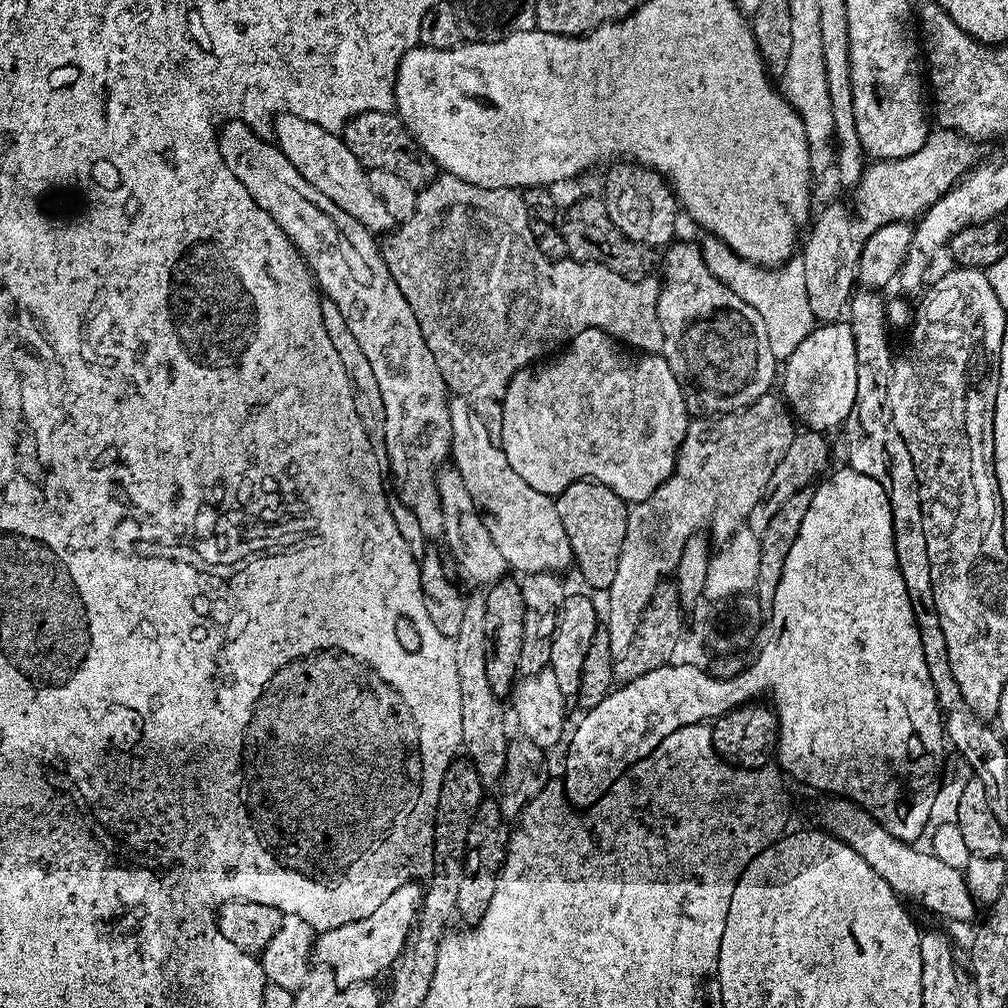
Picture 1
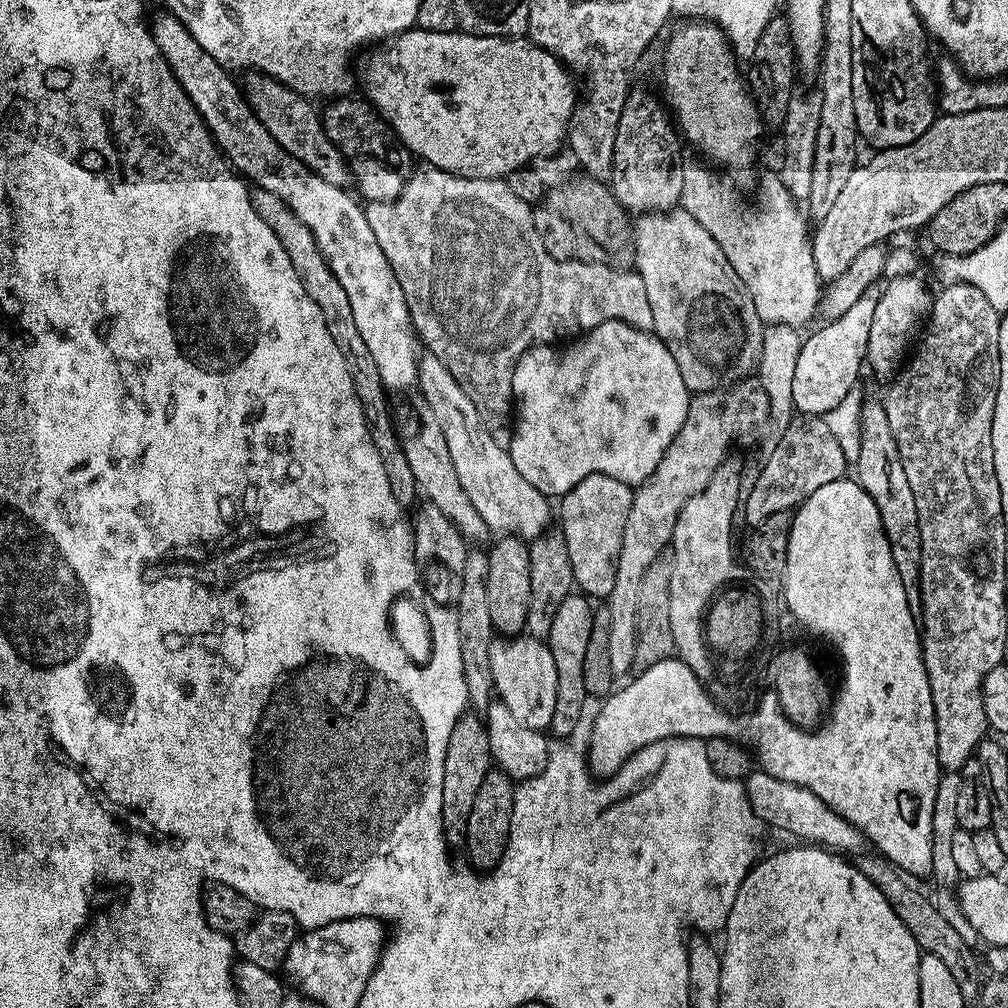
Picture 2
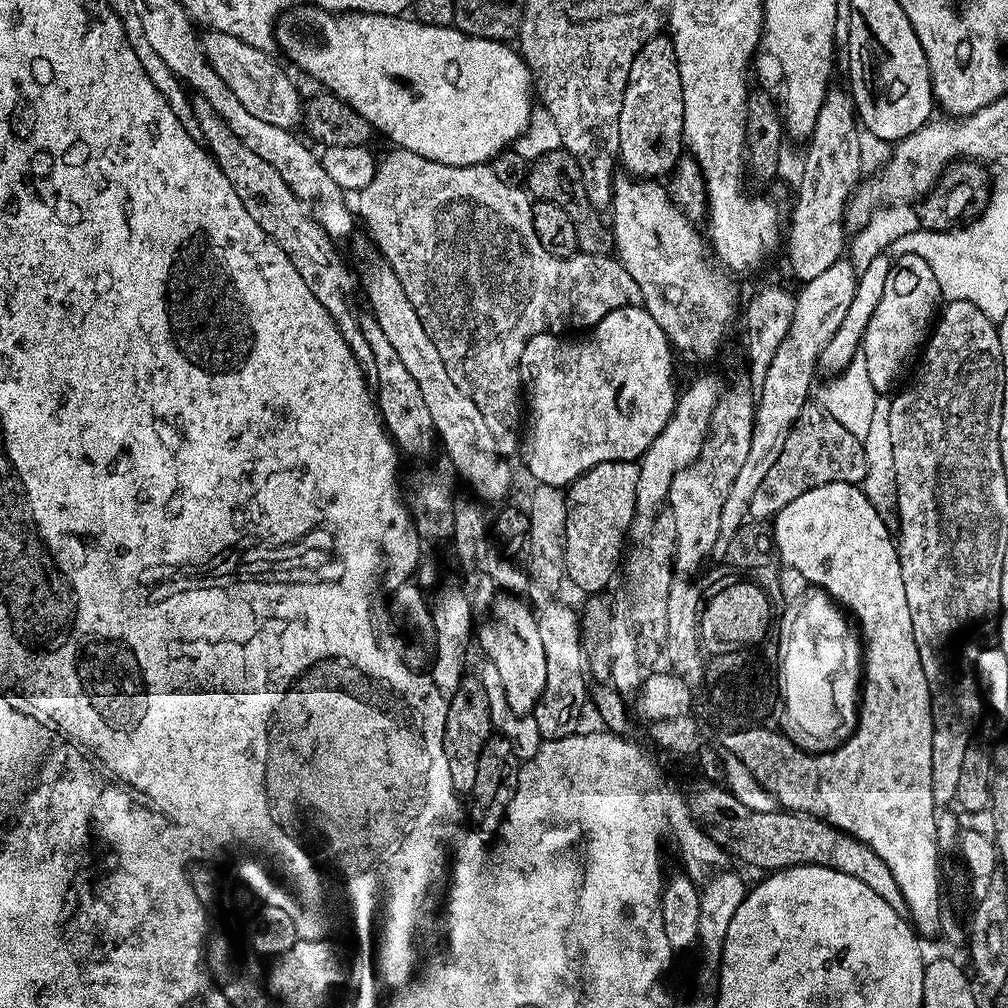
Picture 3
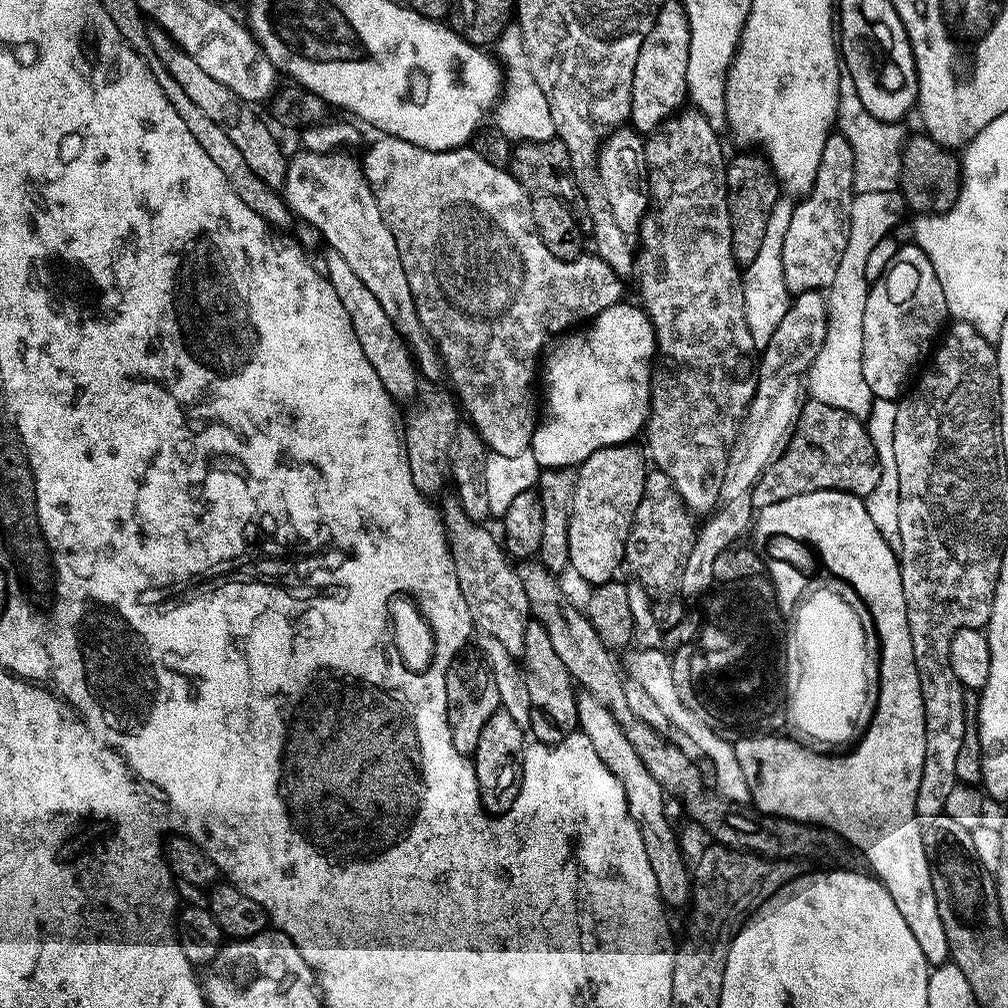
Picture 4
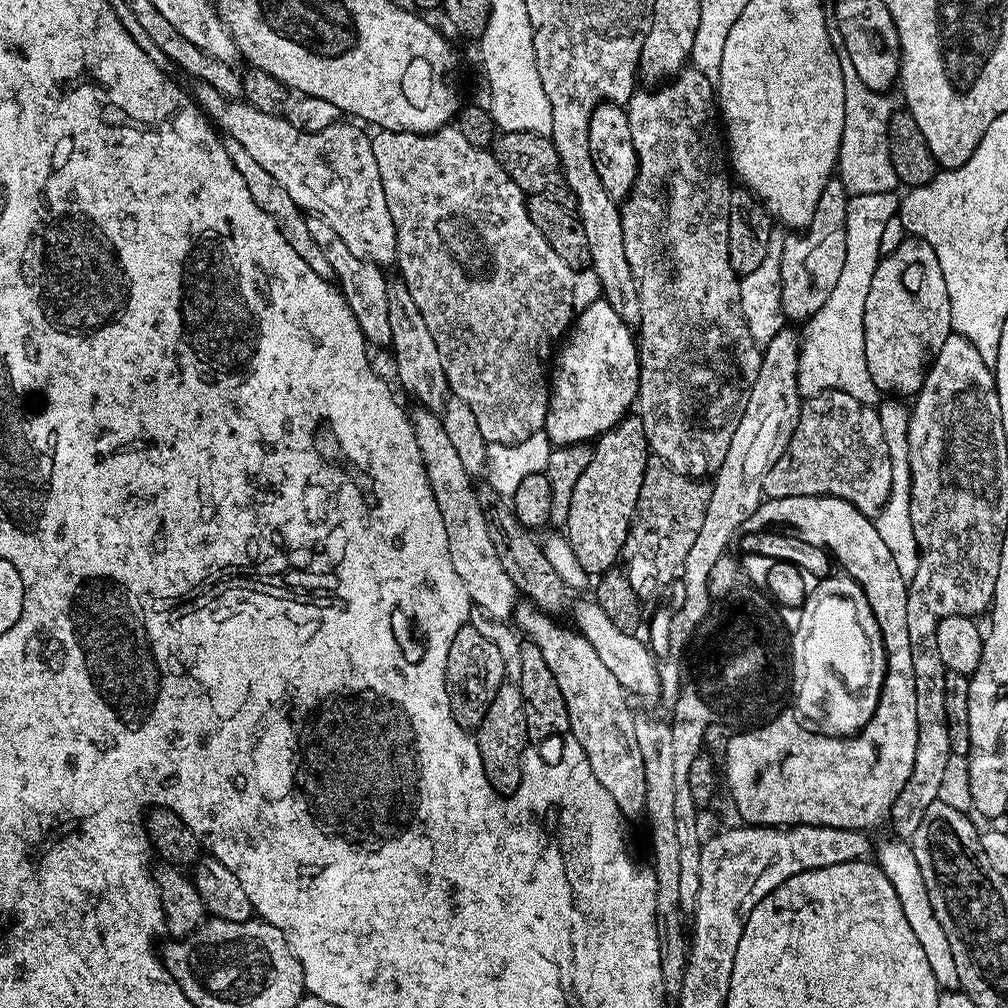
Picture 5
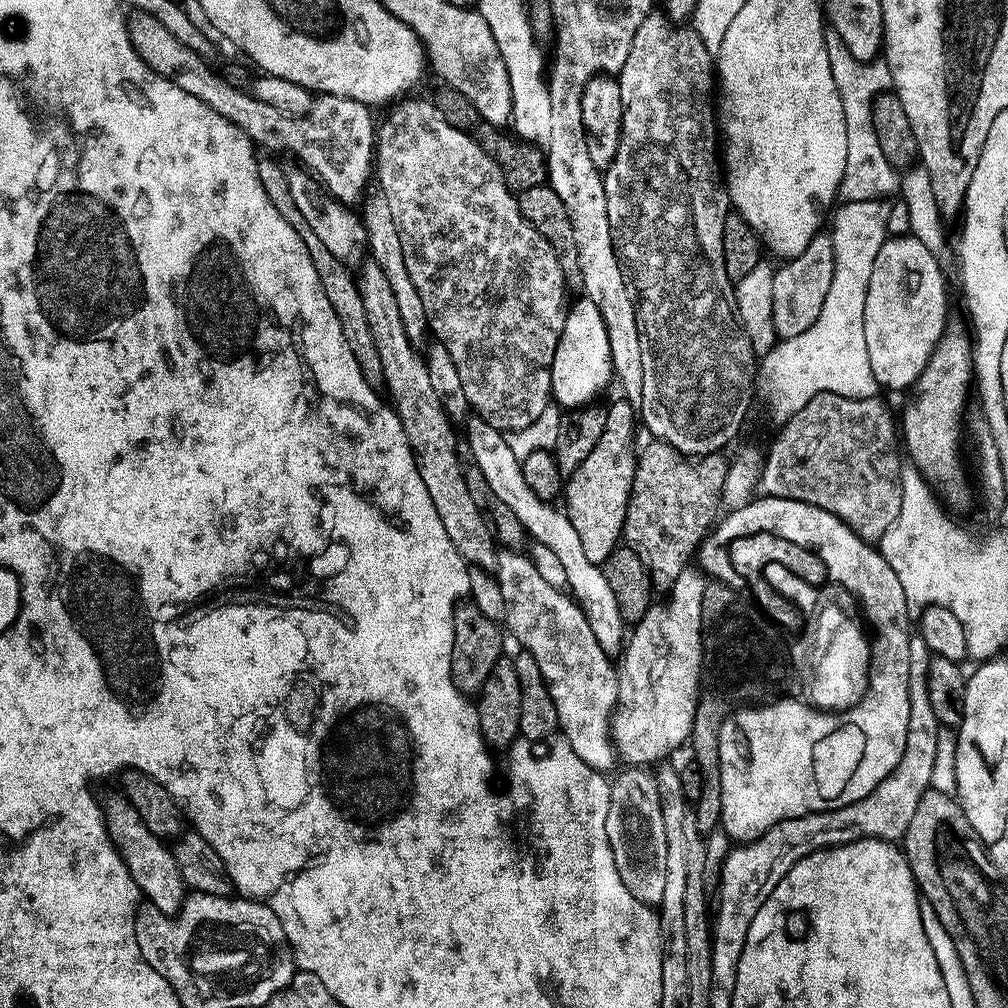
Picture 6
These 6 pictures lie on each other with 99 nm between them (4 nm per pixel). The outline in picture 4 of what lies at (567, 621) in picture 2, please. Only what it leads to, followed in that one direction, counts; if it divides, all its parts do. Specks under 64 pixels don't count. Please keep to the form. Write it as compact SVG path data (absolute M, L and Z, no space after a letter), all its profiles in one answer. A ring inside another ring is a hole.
M532 618L529 619L524 635L522 653L522 675L526 682L526 694L530 694L530 732L541 740L541 745L554 746L562 742L562 738L578 728L578 706L576 705L577 689L574 679L566 670L562 658L554 651L550 642L550 634L546 634L546 626Z

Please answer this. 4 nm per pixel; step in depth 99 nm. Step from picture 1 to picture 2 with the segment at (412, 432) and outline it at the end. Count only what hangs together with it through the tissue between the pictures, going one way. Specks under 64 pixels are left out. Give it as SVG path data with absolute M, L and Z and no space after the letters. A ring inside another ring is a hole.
M163 15L151 17L154 42L174 78L203 118L223 159L245 181L253 180L256 188L277 196L308 227L310 234L314 234L322 258L326 258L342 290L346 290L358 334L362 334L362 342L366 342L374 357L385 389L389 393L415 389L422 345L412 327L406 294L402 294L402 286L398 286L398 278L394 278L394 270L390 270L390 262L386 262L386 254L382 254L382 246L378 246L378 238L374 238L374 230L370 230L370 222L366 222L361 201L346 193L348 191L343 187L326 182L298 158L288 154L252 113L241 85L228 77L231 75L220 61L194 42L177 16Z

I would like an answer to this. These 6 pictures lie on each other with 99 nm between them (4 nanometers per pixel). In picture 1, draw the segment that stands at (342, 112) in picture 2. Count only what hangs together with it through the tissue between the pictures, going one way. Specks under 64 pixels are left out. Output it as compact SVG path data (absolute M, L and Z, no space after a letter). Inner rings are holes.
M364 111L352 118L340 135L367 171L389 171L417 190L424 188L438 175L436 163L418 146L408 128L393 111Z

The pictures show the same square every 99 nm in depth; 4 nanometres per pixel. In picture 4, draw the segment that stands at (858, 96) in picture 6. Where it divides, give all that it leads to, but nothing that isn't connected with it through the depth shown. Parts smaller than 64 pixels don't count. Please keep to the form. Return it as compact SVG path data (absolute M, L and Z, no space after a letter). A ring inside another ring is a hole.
M841 58L838 62L838 110L835 127L845 136L854 152L854 186L862 194L882 194L895 192L900 186L902 174L902 154L906 131L904 124L882 121L870 114L858 98L858 89L854 87L854 78L850 78L850 65Z

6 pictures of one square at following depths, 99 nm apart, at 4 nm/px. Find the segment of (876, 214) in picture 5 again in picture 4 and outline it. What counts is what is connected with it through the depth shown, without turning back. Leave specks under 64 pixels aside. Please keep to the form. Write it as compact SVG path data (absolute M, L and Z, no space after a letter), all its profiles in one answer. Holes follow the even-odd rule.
M899 191L882 194L855 193L846 250L843 251L842 262L835 271L833 284L826 289L826 342L822 342L822 350L818 350L818 358L814 358L806 381L811 399L826 402L826 406L834 406L838 410L846 410L863 421L867 421L874 399L862 374L862 318L866 315L866 298L870 287L865 273L866 258L869 257L870 250L893 231L891 228L899 222L903 212L906 212L906 205Z

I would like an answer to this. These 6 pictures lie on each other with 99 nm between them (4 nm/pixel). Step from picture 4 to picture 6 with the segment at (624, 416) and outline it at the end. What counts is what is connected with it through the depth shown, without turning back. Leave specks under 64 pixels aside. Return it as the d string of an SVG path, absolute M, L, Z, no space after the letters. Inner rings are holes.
M580 298L576 305L571 305L564 318L564 333L554 354L552 363L552 400L564 410L579 410L591 405L592 400L608 383L613 383L612 350L606 322L587 298Z

